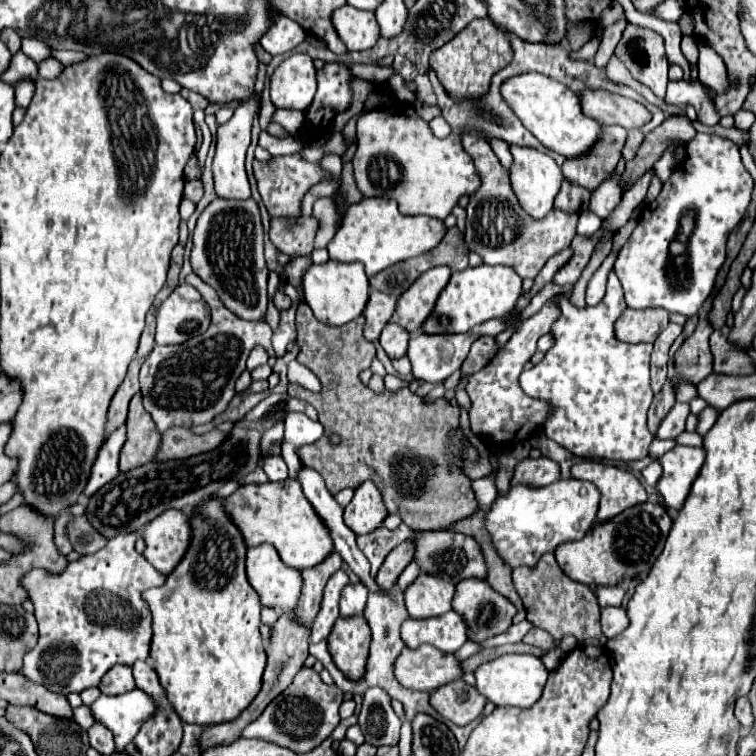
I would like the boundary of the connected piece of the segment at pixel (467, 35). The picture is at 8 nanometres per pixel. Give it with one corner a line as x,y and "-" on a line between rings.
482,18
478,22
472,22
470,26
466,26
466,30
462,30
462,34
458,34
458,38
450,40
446,46
442,46
442,50
436,50
434,56
430,56
430,68
436,72
438,80
442,82
446,94
450,98
454,98
454,102
462,102
464,98
480,98
488,92
490,88
490,80
492,76
502,70
504,66
508,66
512,62
512,46
508,42
506,32
498,30
488,18

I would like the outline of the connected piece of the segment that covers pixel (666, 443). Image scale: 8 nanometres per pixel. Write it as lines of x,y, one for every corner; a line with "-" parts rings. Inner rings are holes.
654,440
652,446
650,446
650,456
656,456
660,458
662,454
666,454
668,450
672,450
676,446
674,440

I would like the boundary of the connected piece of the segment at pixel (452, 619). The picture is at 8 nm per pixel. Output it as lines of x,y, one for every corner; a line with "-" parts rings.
454,610
426,620
408,618
404,620
400,634
404,644
410,648
418,648
420,644
432,644
446,654
454,654
468,640
466,624

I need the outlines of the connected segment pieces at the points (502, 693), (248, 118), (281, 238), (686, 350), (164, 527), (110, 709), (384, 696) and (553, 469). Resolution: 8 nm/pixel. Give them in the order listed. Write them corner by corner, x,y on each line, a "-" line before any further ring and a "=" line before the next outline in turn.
504,654
496,660
480,664
474,672
474,678
476,678
476,690
496,706
528,708
540,698
548,678
548,670
532,654
=
252,96
246,102
240,102
240,106
234,110
234,116
218,126
218,140
216,140
216,156
212,164
212,174
214,174
214,188
218,198
226,200
248,200
250,198
250,184
246,178
244,170
244,156
250,144
250,128
252,128
252,118
258,114
260,102
256,96
=
312,216
294,218
294,222
286,222
284,218
272,218
270,240
288,258
308,256
314,250
316,230
318,230
318,222
314,222
=
706,300
700,310
700,322
696,332
682,342
682,346
674,354
674,368
690,378
690,382
698,384
712,372
712,358
708,338
712,334
712,326
708,326
708,312
712,300
=
166,510
150,522
144,530
146,550
144,558
162,574
170,574
182,556
186,554
192,540
190,518
178,510
=
130,690
120,696
102,694
96,702
90,704
92,716
96,722
102,722
112,734
116,742
116,750
122,750
134,734
138,734
142,722
150,718
150,698
142,694
142,690
=
378,686
368,688
362,696
362,708
358,714
358,726
362,728
366,742
374,746
398,744
400,718
390,706
390,694
=
542,456
538,460
534,458
526,458
522,460
512,476
512,486
522,484
522,486
530,486
530,488
540,488
540,486
548,486
552,482
556,482
560,476
560,468
554,460

